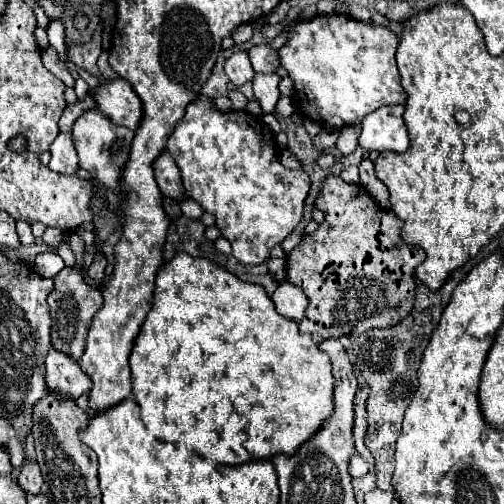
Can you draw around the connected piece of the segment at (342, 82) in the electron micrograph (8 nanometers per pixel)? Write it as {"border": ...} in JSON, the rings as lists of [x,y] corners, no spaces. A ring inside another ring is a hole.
{"border":[[[318,15],[310,21],[290,23],[290,39],[280,49],[282,67],[286,67],[290,79],[294,81],[294,107],[302,117],[320,123],[324,129],[342,129],[344,125],[358,125],[364,115],[376,111],[384,105],[404,105],[406,93],[400,85],[398,67],[396,67],[396,47],[398,37],[382,25],[362,23],[350,15]]]}

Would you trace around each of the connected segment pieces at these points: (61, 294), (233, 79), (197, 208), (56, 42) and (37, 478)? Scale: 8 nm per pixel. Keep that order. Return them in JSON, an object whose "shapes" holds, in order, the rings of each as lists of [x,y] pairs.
{"shapes":[[[[64,267],[54,277],[54,291],[48,297],[48,305],[50,305],[50,317],[52,317],[52,347],[78,361],[84,353],[86,333],[90,329],[90,321],[92,321],[94,313],[102,307],[100,289],[90,287],[84,281],[82,271],[78,267],[74,267],[74,269]]],[[[240,51],[240,53],[234,53],[226,59],[226,65],[224,65],[224,71],[230,79],[230,83],[234,87],[240,87],[244,85],[246,81],[250,81],[254,77],[254,69],[252,69],[252,63],[248,59],[248,53]]],[[[186,199],[184,201],[180,203],[180,208],[184,216],[191,219],[199,219],[204,214],[202,207],[192,199]]],[[[52,21],[48,25],[48,41],[50,41],[50,47],[58,53],[60,61],[66,61],[66,45],[64,45],[64,25],[62,21]]],[[[26,461],[26,465],[22,467],[22,471],[20,471],[20,475],[18,475],[18,485],[20,485],[26,493],[38,495],[38,493],[40,493],[40,487],[42,487],[40,467],[38,467],[36,463]]]]}

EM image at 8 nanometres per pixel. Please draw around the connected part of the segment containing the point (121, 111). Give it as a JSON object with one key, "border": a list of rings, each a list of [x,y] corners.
{"border":[[[114,79],[98,85],[92,93],[96,97],[98,109],[102,109],[110,121],[132,131],[138,129],[142,119],[142,101],[126,79]]]}

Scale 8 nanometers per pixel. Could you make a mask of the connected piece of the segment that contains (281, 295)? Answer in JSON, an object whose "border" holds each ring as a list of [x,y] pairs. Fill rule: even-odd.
{"border":[[[282,281],[278,289],[272,293],[272,303],[282,317],[292,319],[296,323],[302,321],[306,309],[306,295],[300,289],[296,289],[296,285]]]}

